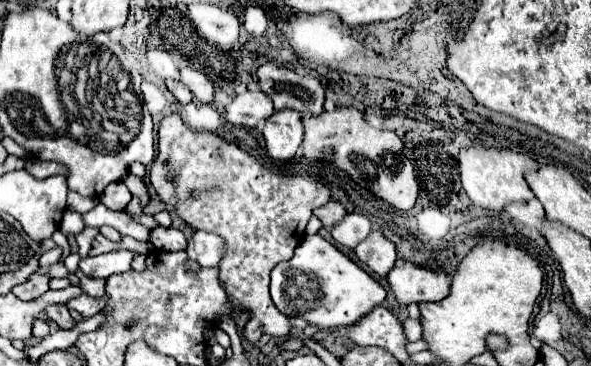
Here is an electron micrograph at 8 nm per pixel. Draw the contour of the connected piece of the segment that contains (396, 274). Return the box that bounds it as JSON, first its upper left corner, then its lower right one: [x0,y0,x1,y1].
[387,259,449,305]

